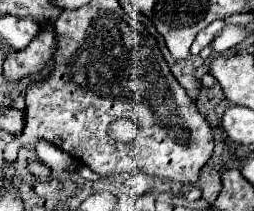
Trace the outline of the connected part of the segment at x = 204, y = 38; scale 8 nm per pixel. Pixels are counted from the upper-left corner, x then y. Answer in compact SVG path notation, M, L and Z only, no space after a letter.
M214 21L214 23L210 23L206 29L202 29L202 31L196 35L196 39L194 39L192 47L190 47L190 53L198 55L198 53L200 53L200 51L202 51L202 49L216 37L216 33L222 31L224 27L228 27L226 21Z

